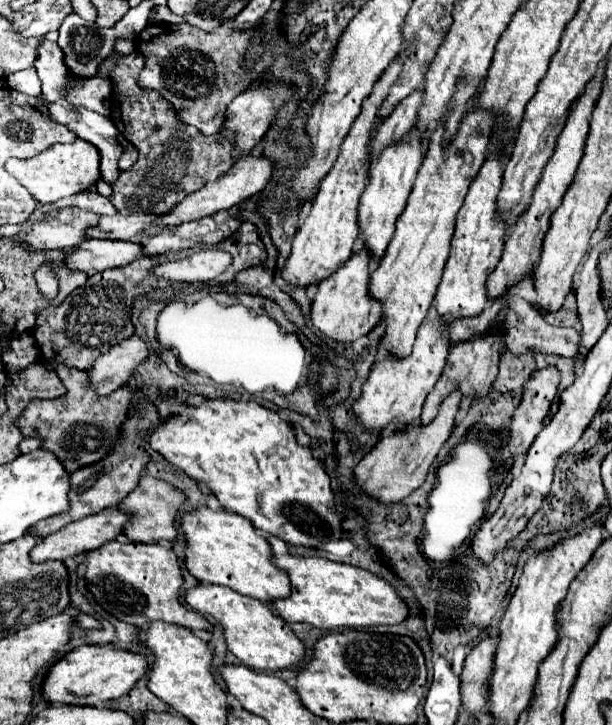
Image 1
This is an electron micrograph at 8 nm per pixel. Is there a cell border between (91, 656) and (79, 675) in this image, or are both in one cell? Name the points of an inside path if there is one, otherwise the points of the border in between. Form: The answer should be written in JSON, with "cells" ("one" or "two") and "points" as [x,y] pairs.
{"cells":"one","points":[[81,664]]}

